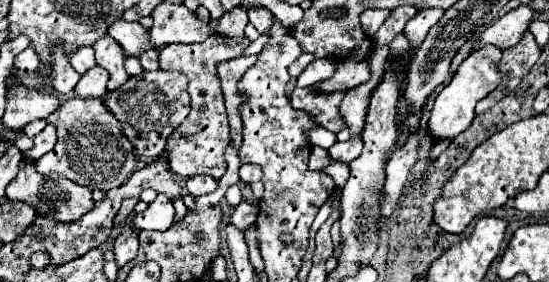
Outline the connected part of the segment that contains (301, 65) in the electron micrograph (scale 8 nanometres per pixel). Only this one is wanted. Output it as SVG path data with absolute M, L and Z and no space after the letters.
M301 54L293 64L291 64L291 70L289 70L289 74L293 76L293 78L297 78L303 70L305 70L305 66L309 64L309 62L313 62L313 56L309 56L309 54Z

